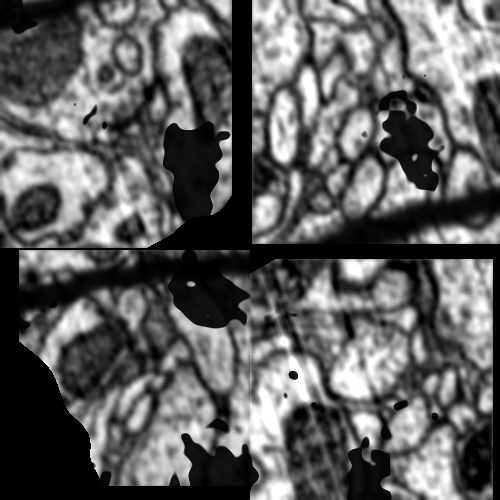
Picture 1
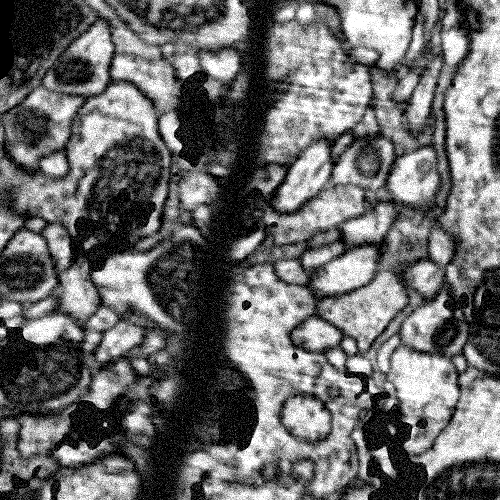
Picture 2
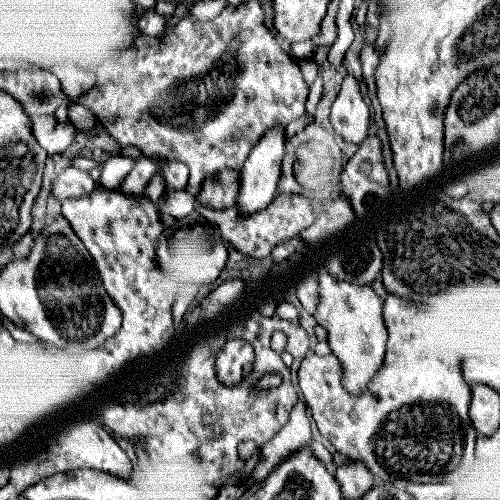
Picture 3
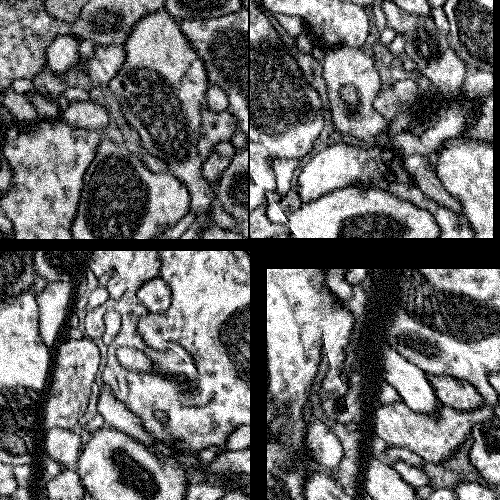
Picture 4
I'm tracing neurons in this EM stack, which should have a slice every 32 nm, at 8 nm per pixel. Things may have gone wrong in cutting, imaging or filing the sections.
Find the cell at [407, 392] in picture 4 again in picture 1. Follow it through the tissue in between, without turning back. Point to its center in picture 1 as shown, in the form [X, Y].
[285, 120]

